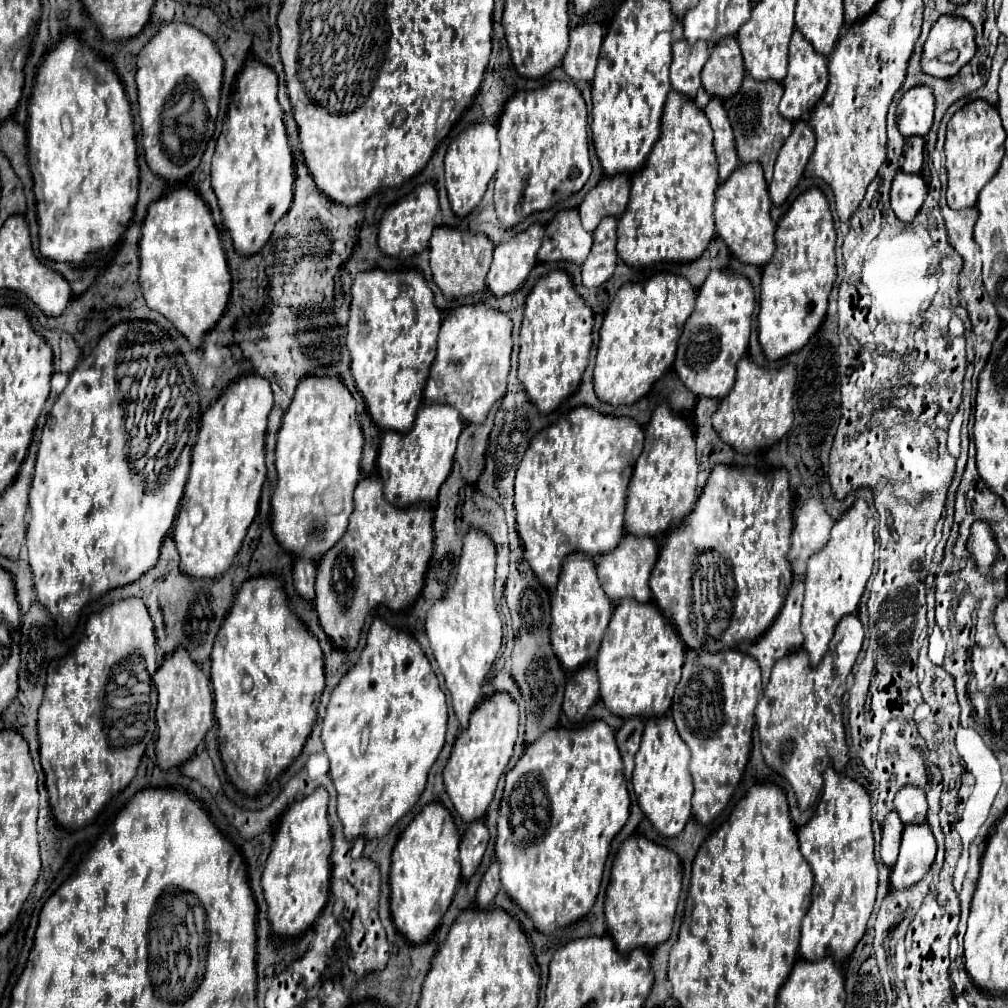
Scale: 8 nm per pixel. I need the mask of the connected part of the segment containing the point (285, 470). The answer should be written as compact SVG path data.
M304 377L296 387L294 399L284 413L284 421L276 443L276 471L278 481L270 497L270 523L274 539L282 545L286 553L300 559L312 559L320 563L322 557L344 537L348 519L354 511L352 493L362 479L360 459L362 459L362 429L356 417L356 401L344 383L336 377Z

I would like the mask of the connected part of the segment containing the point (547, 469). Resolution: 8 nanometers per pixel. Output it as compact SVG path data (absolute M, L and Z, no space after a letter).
M576 407L568 415L560 417L558 423L540 431L516 473L514 487L514 509L516 509L516 529L522 541L524 559L538 577L538 581L548 589L556 589L558 573L562 561L570 553L584 553L586 557L596 557L610 553L620 543L624 535L624 507L628 481L632 477L632 465L642 453L644 429L628 417L608 417L592 407Z

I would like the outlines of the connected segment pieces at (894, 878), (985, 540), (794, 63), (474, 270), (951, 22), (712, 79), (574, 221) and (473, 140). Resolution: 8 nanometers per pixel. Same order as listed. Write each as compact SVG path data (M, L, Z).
M928 821L906 825L896 865L892 867L890 883L894 889L918 883L932 867L936 855L936 839Z
M982 521L974 523L972 525L972 537L970 537L970 543L968 543L968 549L972 551L978 567L980 567L980 573L986 573L990 571L990 567L994 565L996 561L996 543L992 539L992 533L990 533L990 527L984 525Z
M796 29L790 41L790 63L788 63L788 75L782 81L784 85L784 97L780 101L780 113L788 121L802 121L810 115L810 111L816 107L820 97L826 91L826 77L828 77L828 59L814 51L814 47L808 43L808 39Z
M436 227L430 239L430 267L434 283L440 287L444 297L448 299L460 299L474 293L480 293L486 289L486 273L492 263L492 251L494 245L484 235L470 235L460 233L446 227Z
M944 15L932 27L922 55L922 69L932 77L956 75L976 53L974 27L964 17Z
M726 37L712 47L710 59L702 69L702 87L710 99L728 99L736 95L736 89L740 89L744 73L740 45L734 37Z
M560 211L546 227L538 259L542 263L568 261L582 265L592 247L592 233L584 231L578 211Z
M490 123L472 125L456 139L452 139L446 151L444 165L446 165L446 191L448 191L450 207L456 217L466 217L480 203L480 199L486 193L488 181L496 173L498 155L500 155L500 143L496 137L496 127Z

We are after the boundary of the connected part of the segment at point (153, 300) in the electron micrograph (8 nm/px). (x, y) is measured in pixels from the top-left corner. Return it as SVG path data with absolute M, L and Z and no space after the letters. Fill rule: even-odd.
M174 187L168 195L154 201L148 209L148 215L142 225L140 239L140 291L146 305L164 315L174 327L188 339L188 343L198 349L202 345L202 337L214 329L222 313L226 311L230 299L232 279L226 263L226 255L220 243L218 229L212 221L212 213L208 205L188 187Z

